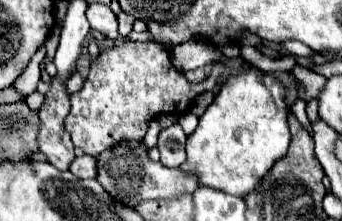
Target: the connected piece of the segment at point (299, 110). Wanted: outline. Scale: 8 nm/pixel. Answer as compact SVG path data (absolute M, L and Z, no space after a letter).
M296 100L296 102L292 104L292 112L294 112L294 116L298 118L298 122L306 126L308 134L314 136L314 132L312 132L312 124L310 124L310 120L308 120L308 116L306 116L306 102L304 102L304 100Z

